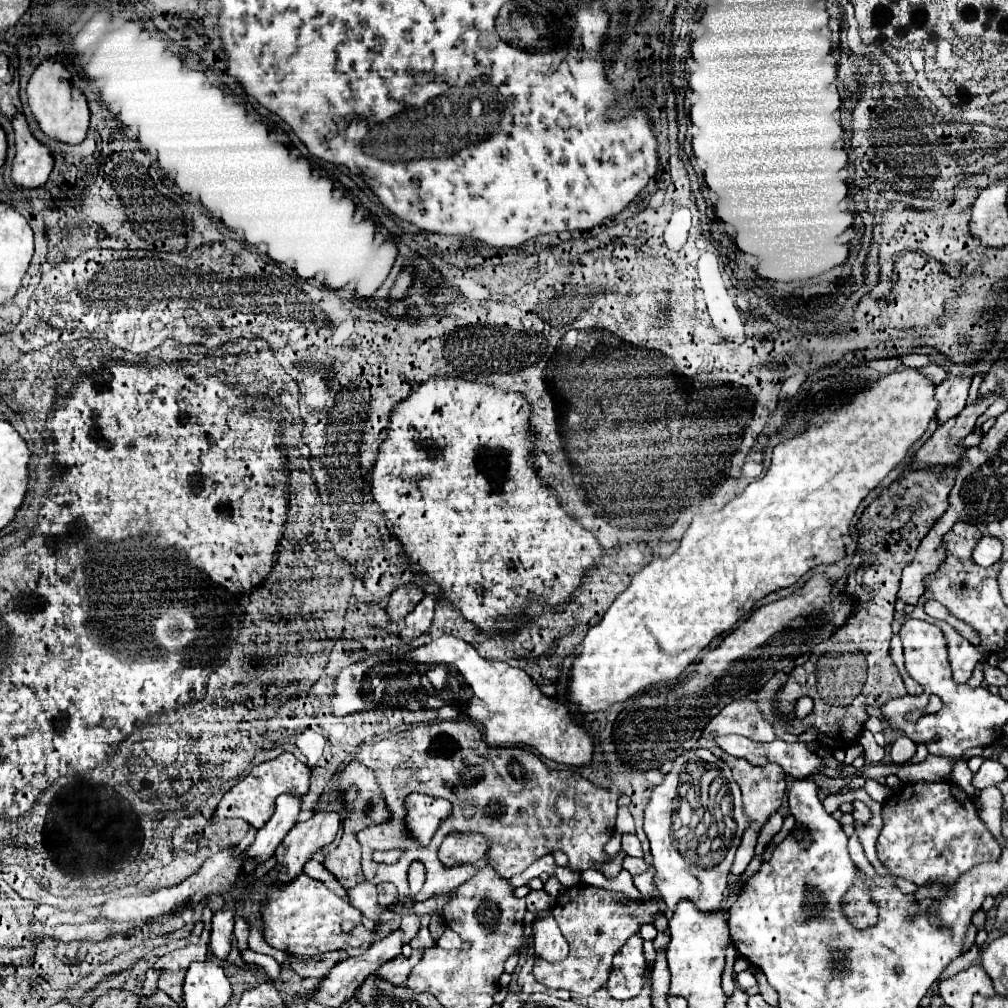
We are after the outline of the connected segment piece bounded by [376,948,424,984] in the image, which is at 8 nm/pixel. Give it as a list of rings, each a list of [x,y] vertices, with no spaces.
[[[424,948],[412,950],[410,958],[406,958],[406,960],[390,960],[384,966],[380,966],[376,974],[382,974],[382,978],[386,978],[388,982],[404,984],[406,978],[408,978],[408,974],[412,972],[412,968],[422,960],[422,954],[424,954]]]

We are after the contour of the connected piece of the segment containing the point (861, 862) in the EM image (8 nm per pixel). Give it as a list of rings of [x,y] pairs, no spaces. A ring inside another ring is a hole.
[[[856,831],[849,838],[848,851],[853,862],[866,874],[866,876],[876,876],[874,867],[870,864],[865,856]]]

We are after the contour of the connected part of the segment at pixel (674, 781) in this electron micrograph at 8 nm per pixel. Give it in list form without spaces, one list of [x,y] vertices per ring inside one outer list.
[[[706,748],[678,756],[644,810],[644,832],[654,856],[654,886],[670,910],[682,898],[694,900],[700,910],[718,910],[744,828],[740,786],[728,764]]]

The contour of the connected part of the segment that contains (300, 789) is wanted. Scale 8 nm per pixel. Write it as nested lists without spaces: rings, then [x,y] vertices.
[[[284,752],[274,760],[268,760],[268,762],[254,766],[252,772],[242,782],[238,782],[228,794],[224,794],[224,798],[220,800],[220,804],[214,812],[214,820],[244,818],[250,826],[262,828],[270,820],[270,814],[274,812],[276,796],[282,792],[306,794],[308,782],[310,782],[310,768],[306,764],[302,764],[294,754]]]

